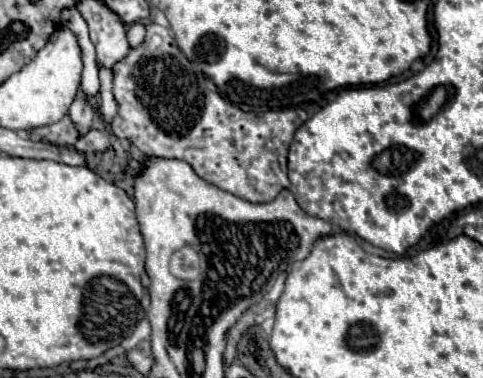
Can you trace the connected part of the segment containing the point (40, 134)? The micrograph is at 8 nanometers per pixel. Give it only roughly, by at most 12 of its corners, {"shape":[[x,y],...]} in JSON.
{"shape":[[69,115],[31,131],[33,141],[75,145],[79,131]]}

